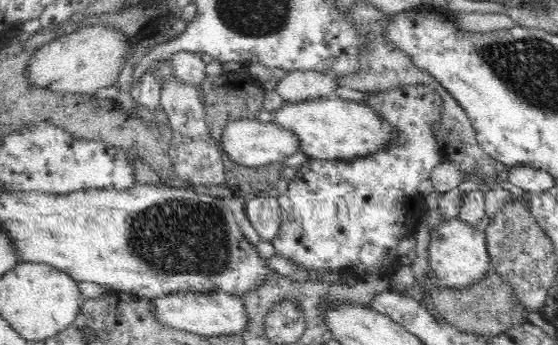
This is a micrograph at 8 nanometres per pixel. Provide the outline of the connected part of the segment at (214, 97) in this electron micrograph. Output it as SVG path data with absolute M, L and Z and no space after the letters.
M223 72L217 76L207 74L204 81L199 85L202 90L202 102L206 110L205 123L210 130L210 136L214 142L218 143L222 150L222 135L224 135L224 127L230 121L238 119L257 120L260 109L263 107L264 88L260 81L256 82L248 72L236 74L235 72Z

